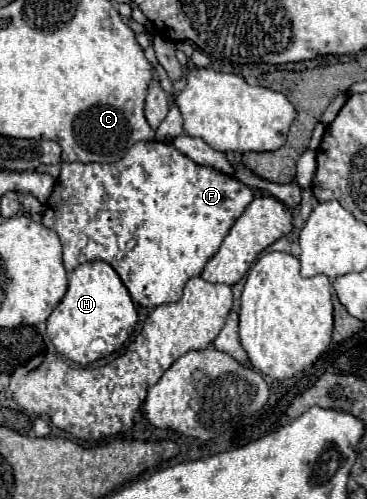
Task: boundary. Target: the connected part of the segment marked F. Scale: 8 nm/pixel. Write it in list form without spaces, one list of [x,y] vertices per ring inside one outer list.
[[[137,142],[131,146],[131,150],[127,152],[125,158],[121,158],[119,162],[113,162],[113,164],[99,164],[99,162],[89,162],[89,164],[83,164],[83,162],[71,162],[71,164],[63,164],[61,168],[61,176],[57,178],[55,182],[55,188],[53,188],[53,194],[51,198],[47,200],[47,210],[43,214],[43,224],[51,230],[55,230],[61,238],[61,244],[63,244],[63,262],[65,262],[65,270],[71,272],[75,270],[79,264],[83,262],[91,262],[91,260],[105,260],[107,264],[113,266],[113,270],[119,274],[119,278],[123,280],[123,284],[127,286],[131,298],[135,304],[139,306],[161,306],[161,304],[171,304],[171,302],[177,302],[183,294],[183,286],[189,278],[193,276],[199,276],[203,266],[211,260],[211,256],[215,256],[215,252],[219,250],[223,238],[229,234],[231,226],[235,224],[235,220],[243,214],[243,210],[251,204],[253,200],[253,192],[249,186],[245,186],[243,182],[239,182],[237,178],[233,176],[223,176],[221,172],[213,170],[213,168],[207,168],[207,166],[201,166],[201,164],[195,164],[191,158],[183,156],[173,144],[169,142]]]

